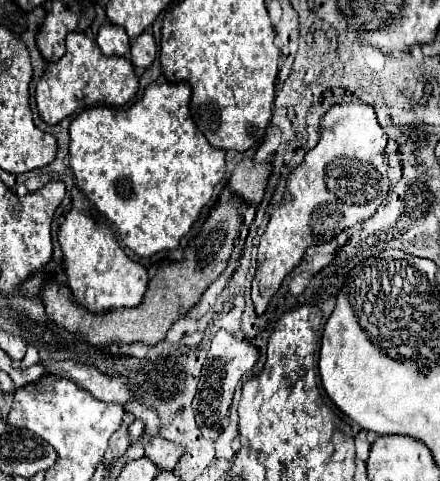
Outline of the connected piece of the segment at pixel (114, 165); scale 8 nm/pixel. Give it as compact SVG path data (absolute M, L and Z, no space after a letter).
M151 83L145 95L127 111L113 111L109 107L93 107L79 113L69 127L69 157L77 187L95 203L119 231L125 247L141 257L157 251L175 249L179 239L197 221L199 211L213 195L213 187L225 175L225 153L211 147L189 115L191 87L181 83Z

